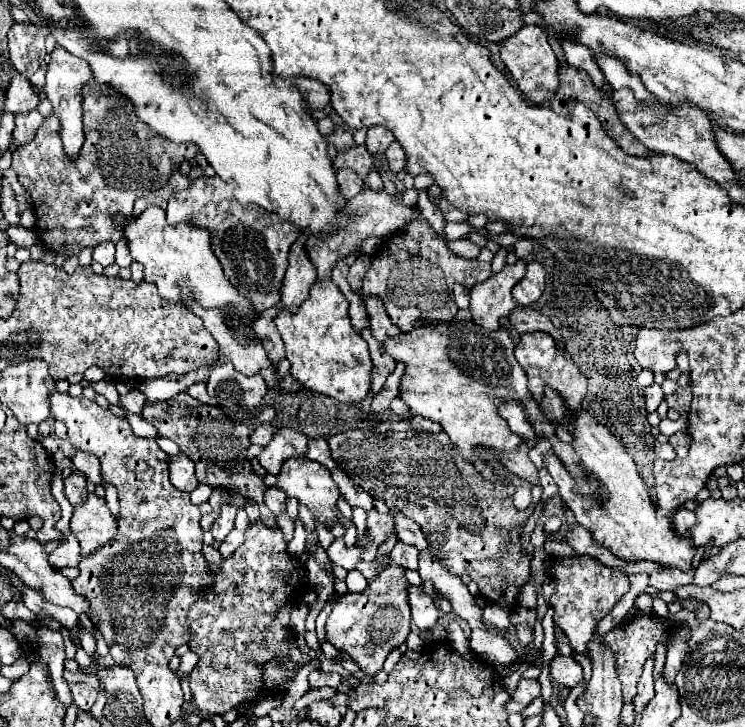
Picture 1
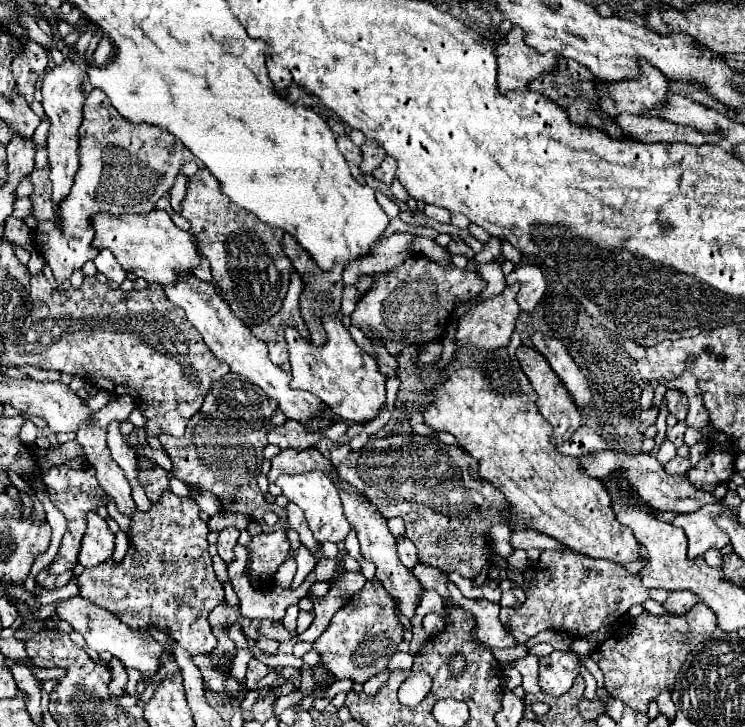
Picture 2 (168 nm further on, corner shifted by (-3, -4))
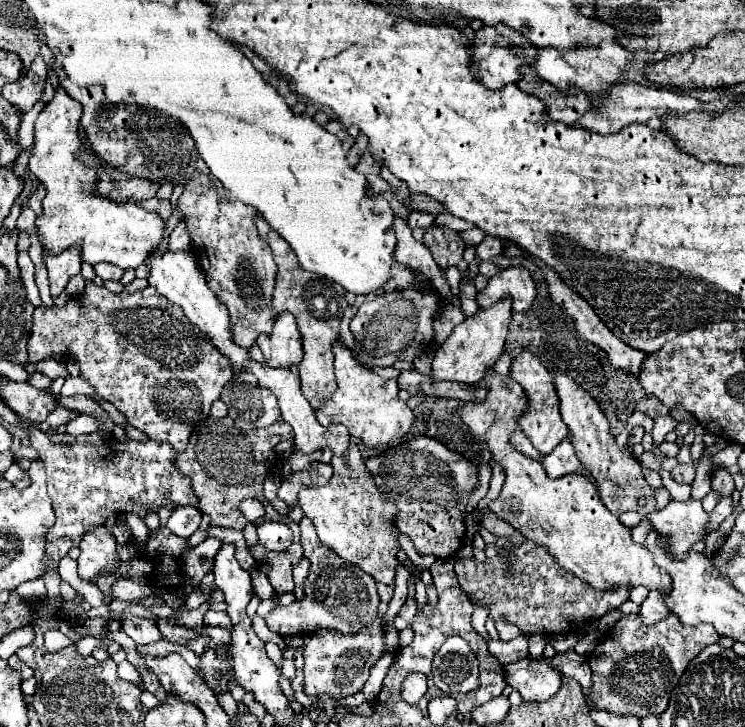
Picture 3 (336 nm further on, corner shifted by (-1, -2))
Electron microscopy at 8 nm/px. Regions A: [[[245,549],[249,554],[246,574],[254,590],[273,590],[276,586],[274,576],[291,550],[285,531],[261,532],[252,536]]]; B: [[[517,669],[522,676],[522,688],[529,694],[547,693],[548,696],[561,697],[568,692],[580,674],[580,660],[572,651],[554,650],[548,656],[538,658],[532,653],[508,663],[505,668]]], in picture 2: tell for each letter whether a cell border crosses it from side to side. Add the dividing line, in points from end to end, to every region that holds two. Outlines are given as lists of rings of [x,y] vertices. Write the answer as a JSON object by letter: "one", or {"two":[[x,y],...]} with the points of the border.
{"A":"one","B":{"two":[[539,658],[538,684],[543,692]]}}

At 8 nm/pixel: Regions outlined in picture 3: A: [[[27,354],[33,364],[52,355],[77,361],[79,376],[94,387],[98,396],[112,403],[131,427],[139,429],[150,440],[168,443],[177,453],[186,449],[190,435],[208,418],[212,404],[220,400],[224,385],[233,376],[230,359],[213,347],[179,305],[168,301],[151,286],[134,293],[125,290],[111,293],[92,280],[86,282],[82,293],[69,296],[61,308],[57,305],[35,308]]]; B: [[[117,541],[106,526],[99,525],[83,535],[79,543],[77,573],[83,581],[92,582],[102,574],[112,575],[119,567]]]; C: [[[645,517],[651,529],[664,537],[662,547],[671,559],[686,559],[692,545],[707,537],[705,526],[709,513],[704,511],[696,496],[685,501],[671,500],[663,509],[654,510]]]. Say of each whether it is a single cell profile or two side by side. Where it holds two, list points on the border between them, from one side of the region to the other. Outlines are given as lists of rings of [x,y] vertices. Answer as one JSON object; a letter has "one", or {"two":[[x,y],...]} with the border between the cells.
{"A":"one","B":"one","C":"one"}

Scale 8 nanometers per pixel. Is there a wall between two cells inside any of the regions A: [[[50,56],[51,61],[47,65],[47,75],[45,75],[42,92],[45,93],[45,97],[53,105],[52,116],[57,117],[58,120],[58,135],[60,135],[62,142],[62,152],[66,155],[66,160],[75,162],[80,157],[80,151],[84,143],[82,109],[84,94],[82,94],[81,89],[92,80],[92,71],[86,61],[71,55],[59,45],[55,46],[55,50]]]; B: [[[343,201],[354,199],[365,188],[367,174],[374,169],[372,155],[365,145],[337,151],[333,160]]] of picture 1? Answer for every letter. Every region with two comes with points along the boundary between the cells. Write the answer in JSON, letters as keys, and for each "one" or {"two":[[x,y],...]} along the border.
{"A":"one","B":{"two":[[336,170],[343,167],[350,168],[364,181]]}}

